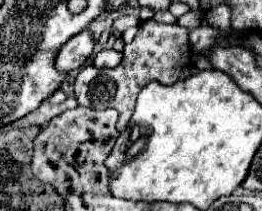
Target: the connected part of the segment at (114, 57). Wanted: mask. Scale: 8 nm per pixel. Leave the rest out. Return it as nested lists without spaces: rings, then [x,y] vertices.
[[[103,49],[95,55],[93,65],[99,69],[113,69],[113,67],[121,65],[121,61],[123,61],[123,53],[119,53],[115,49]]]

